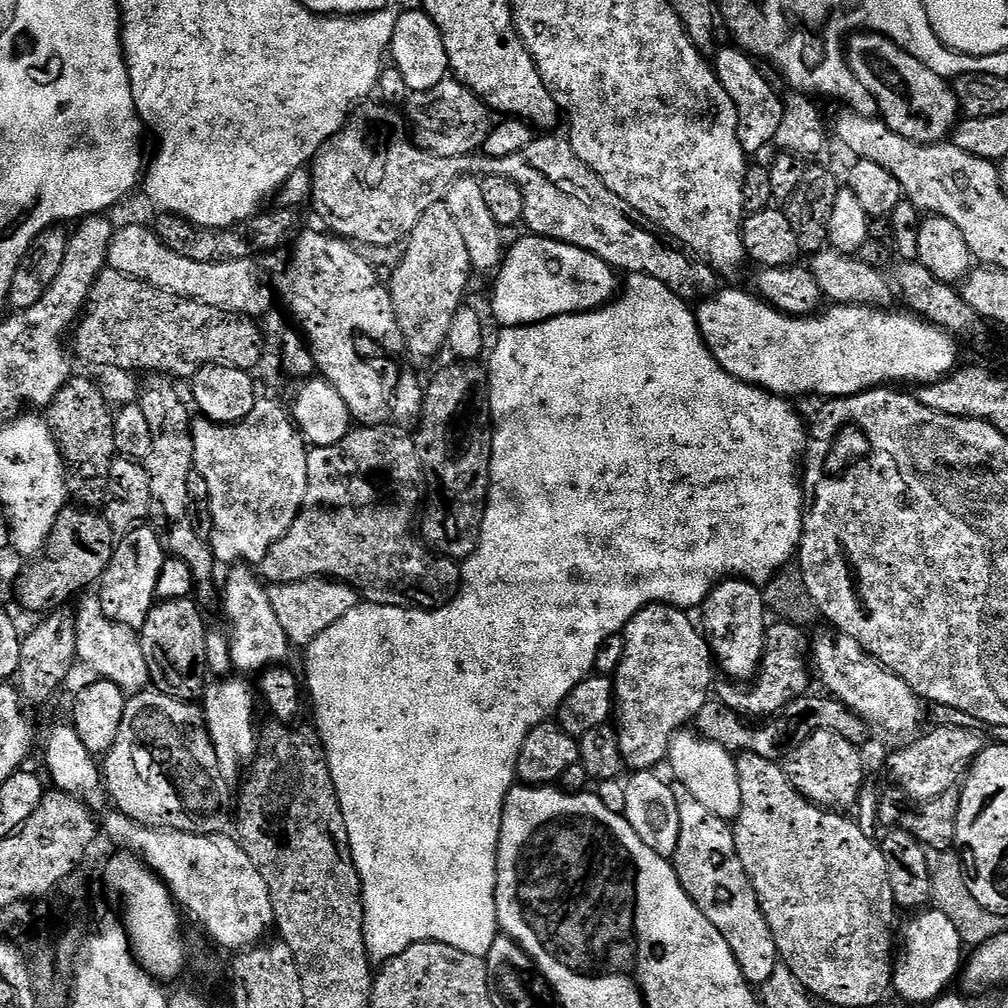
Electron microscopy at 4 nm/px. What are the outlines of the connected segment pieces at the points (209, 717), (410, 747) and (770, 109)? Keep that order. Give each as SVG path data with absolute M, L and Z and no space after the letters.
M220 678L205 687L202 697L204 724L212 739L222 774L230 782L241 779L242 773L252 762L258 747L258 727L256 728L256 696L244 680Z
M633 272L623 281L622 291L611 302L602 308L593 308L590 312L573 312L570 316L555 316L553 320L544 320L541 324L521 324L519 328L504 328L497 338L496 345L491 345L490 355L486 360L488 373L488 401L492 411L492 465L488 479L488 501L480 527L480 541L476 549L463 561L460 570L460 591L444 605L443 608L425 610L423 608L399 608L389 604L357 603L350 614L342 614L334 626L322 630L314 642L307 645L308 657L304 660L304 672L308 675L306 692L312 695L312 704L316 707L314 727L320 734L324 744L324 753L330 766L330 774L334 782L334 790L338 794L338 802L342 806L342 814L346 818L346 830L350 838L350 850L360 875L364 889L364 941L368 958L373 962L392 960L402 950L412 944L421 944L433 940L446 946L454 946L454 950L466 950L466 954L487 957L490 946L494 946L494 938L498 934L496 922L496 851L502 834L502 810L506 802L506 794L517 783L516 763L522 750L522 742L526 742L526 734L534 726L551 721L554 714L559 713L560 704L582 682L584 677L595 669L596 655L607 636L615 636L638 610L647 604L673 604L676 608L685 610L699 609L717 583L725 577L743 578L753 582L767 582L774 573L780 571L789 563L788 560L797 555L802 530L804 529L804 490L802 487L802 457L806 452L809 433L804 432L804 420L792 409L793 401L783 396L776 396L764 388L747 384L734 378L724 367L712 357L712 351L700 333L695 311L689 301L683 300L678 292L670 290L666 284L658 282L658 278L647 276L641 272Z
M735 46L723 48L715 53L714 71L739 112L739 126L736 131L739 144L745 155L754 156L754 153L764 149L768 144L770 146L776 139L784 113L783 97L774 90L755 65L755 59L747 52Z

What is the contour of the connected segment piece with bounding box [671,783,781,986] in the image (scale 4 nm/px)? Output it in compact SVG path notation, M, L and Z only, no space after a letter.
M673 783L671 787L681 812L681 833L678 834L674 857L678 878L698 910L702 910L702 914L714 922L714 930L718 930L718 934L730 942L730 950L734 950L734 958L749 984L762 986L770 974L774 974L781 959L774 934L770 934L770 926L758 906L754 886L738 858L729 821L706 810L706 806L702 806L702 802L698 802L698 798L686 790L686 786Z

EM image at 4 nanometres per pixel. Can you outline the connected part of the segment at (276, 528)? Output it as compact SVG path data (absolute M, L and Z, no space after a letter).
M264 398L257 399L254 410L250 410L248 417L237 424L193 419L192 436L194 471L206 478L210 490L210 510L214 513L210 537L213 554L221 565L232 566L237 562L248 566L263 565L270 546L288 533L306 498L309 449L304 436L287 407L284 409L278 401Z

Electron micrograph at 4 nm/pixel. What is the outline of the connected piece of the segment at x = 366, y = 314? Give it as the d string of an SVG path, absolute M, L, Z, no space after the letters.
M301 231L295 237L288 277L284 280L284 300L297 320L299 331L312 347L316 371L342 396L351 419L360 426L415 425L424 408L422 380L412 372L400 372L400 364L392 360L405 351L404 335L396 321L391 291L380 282L376 269L355 243L335 234Z

